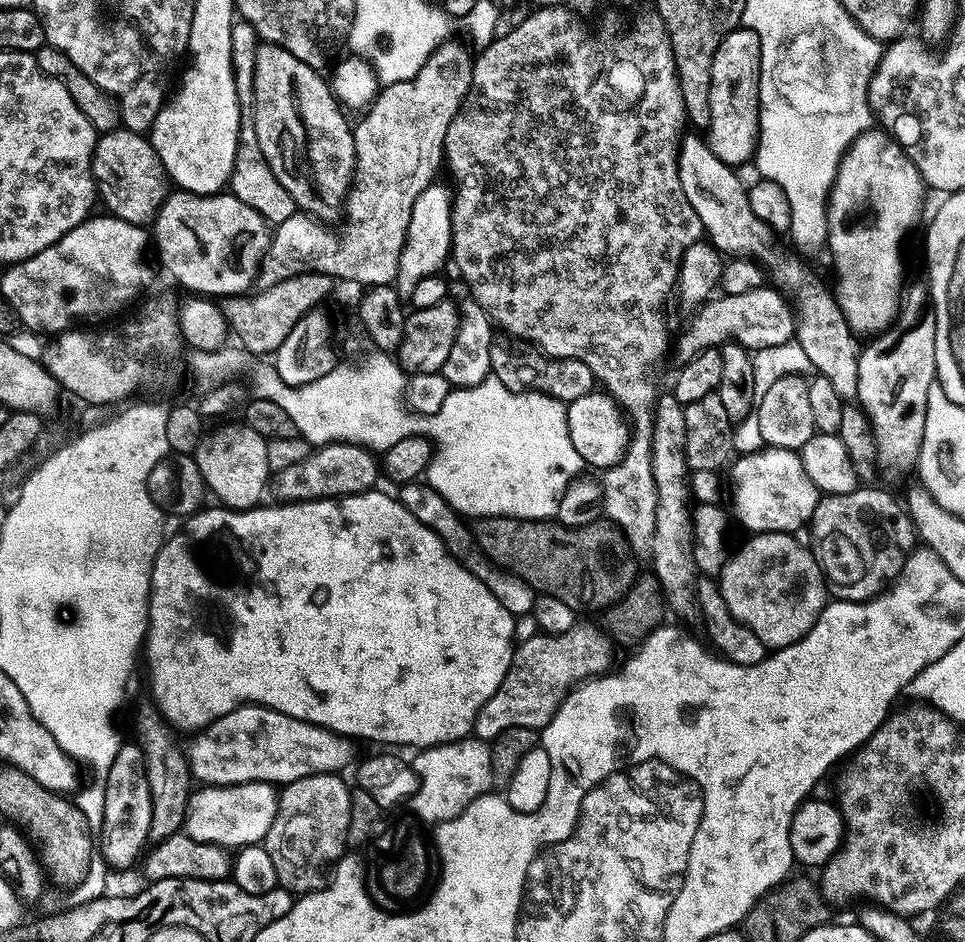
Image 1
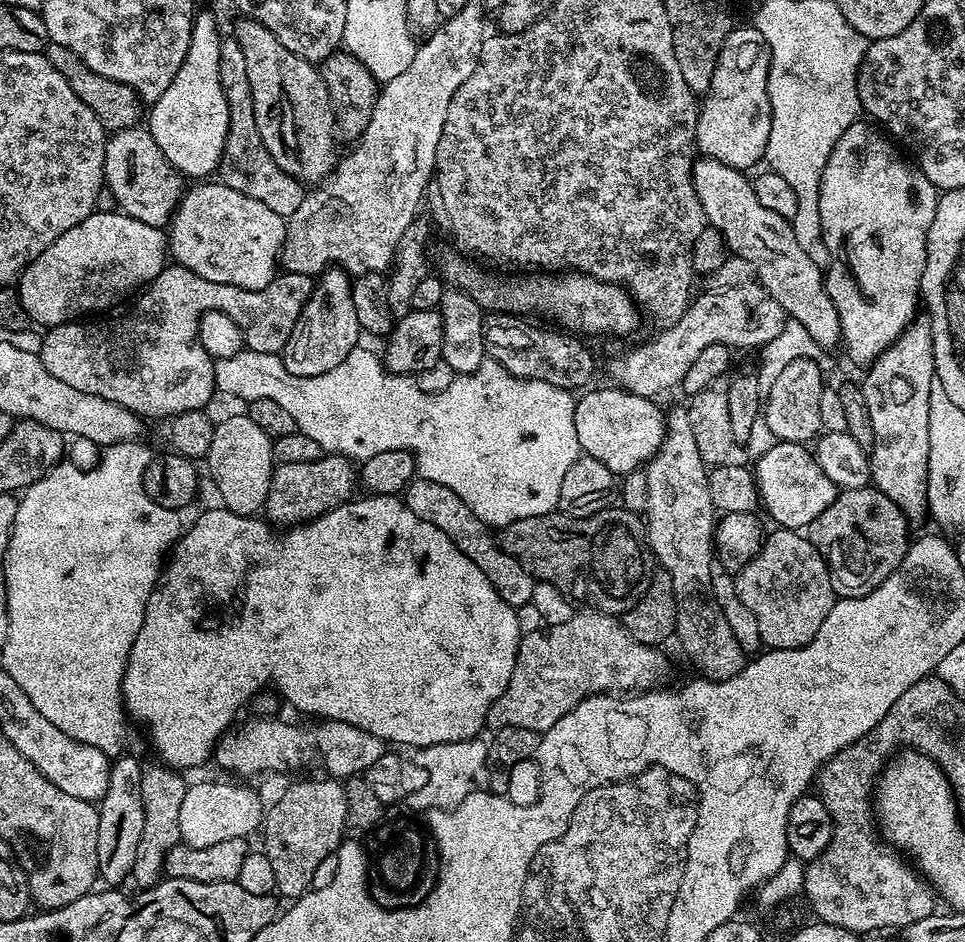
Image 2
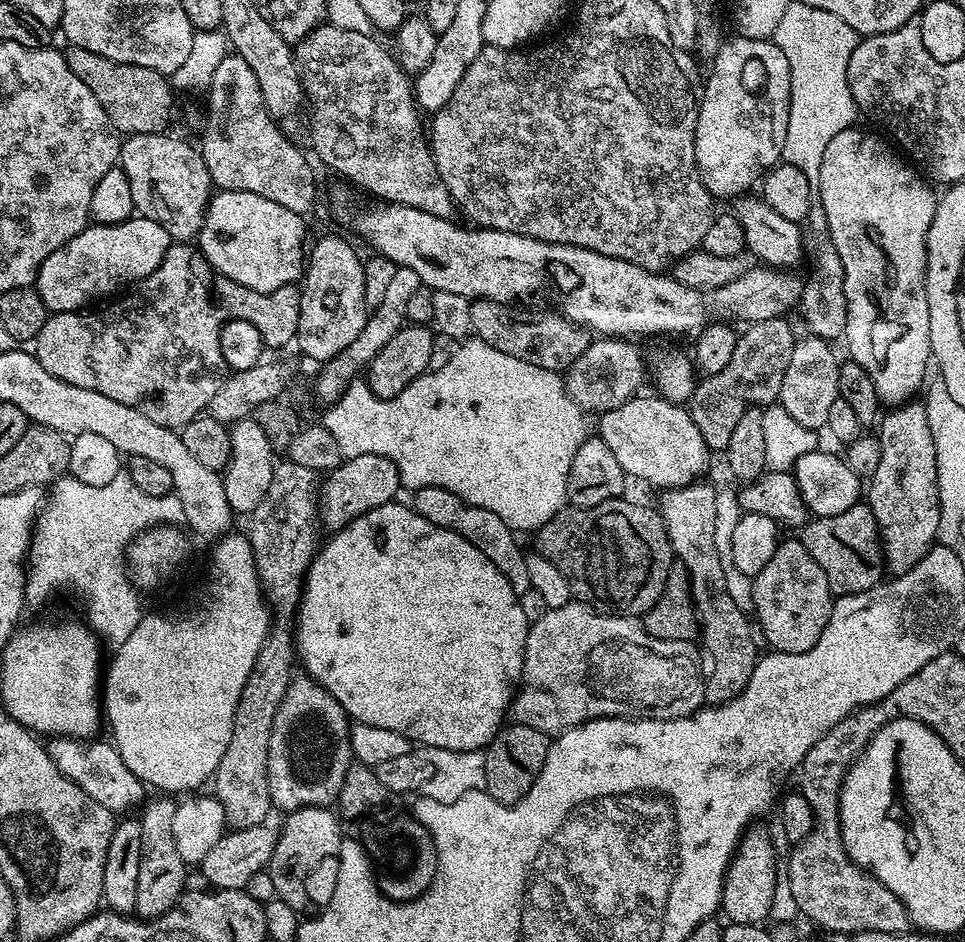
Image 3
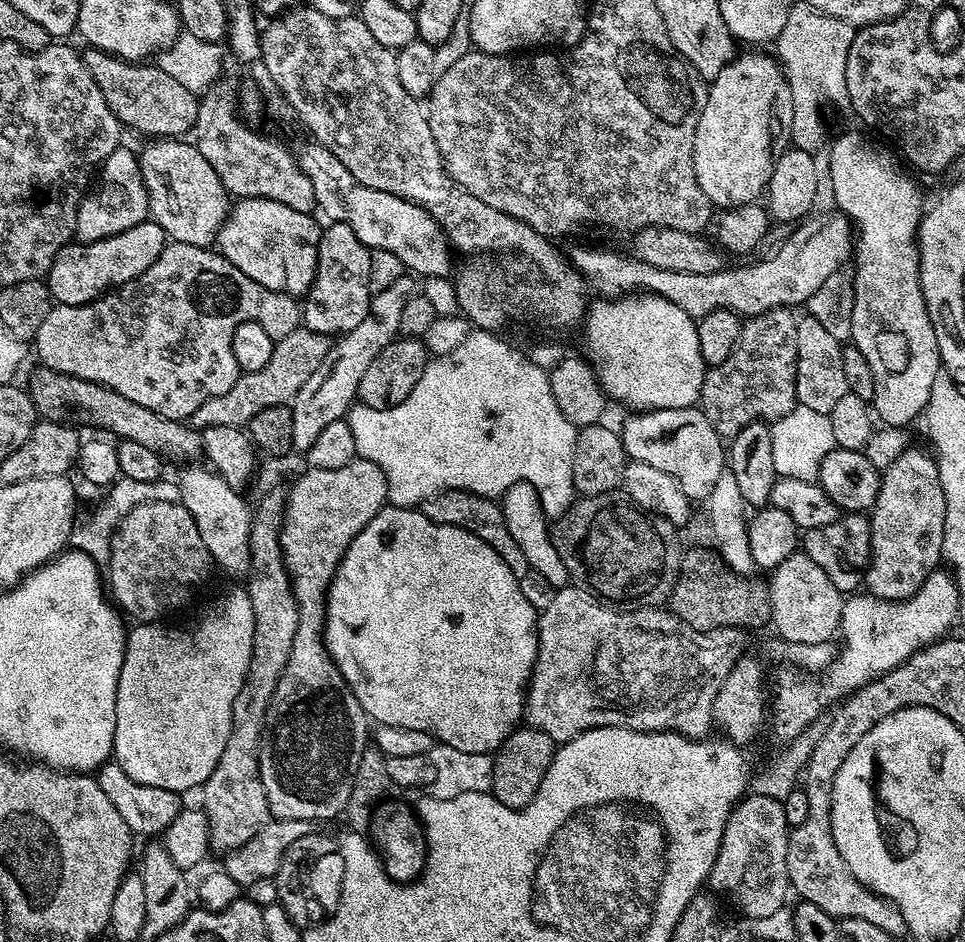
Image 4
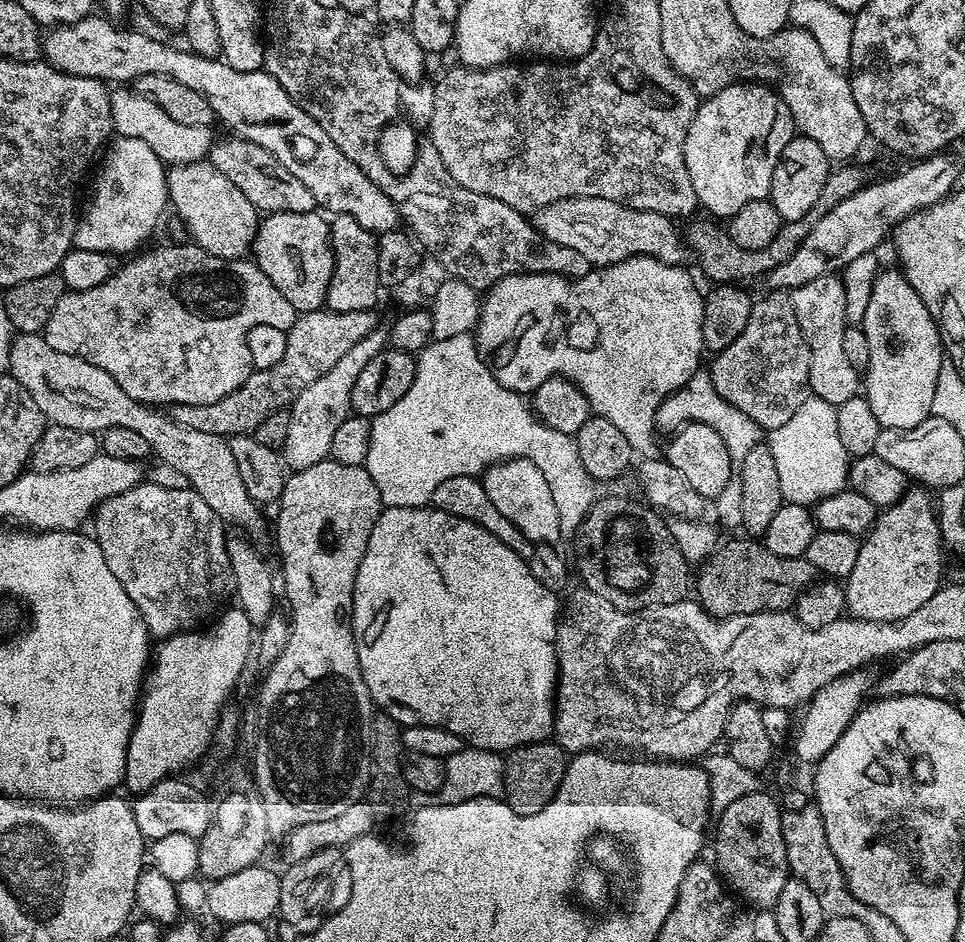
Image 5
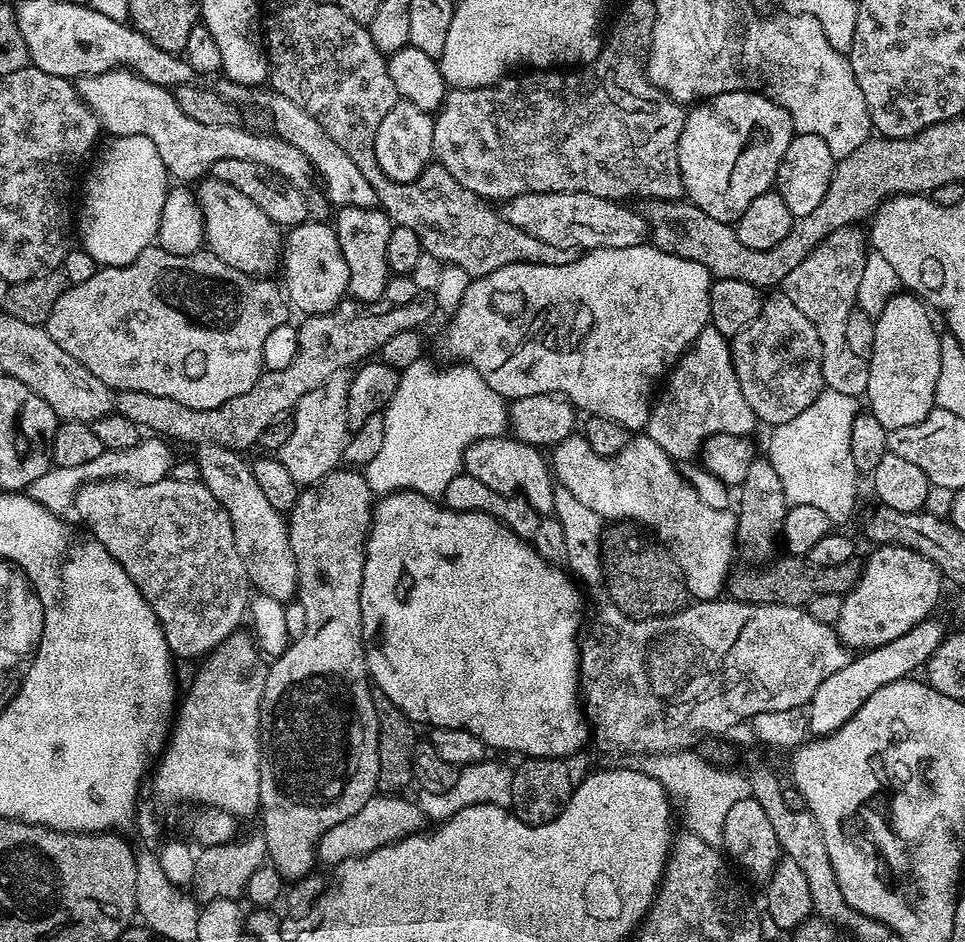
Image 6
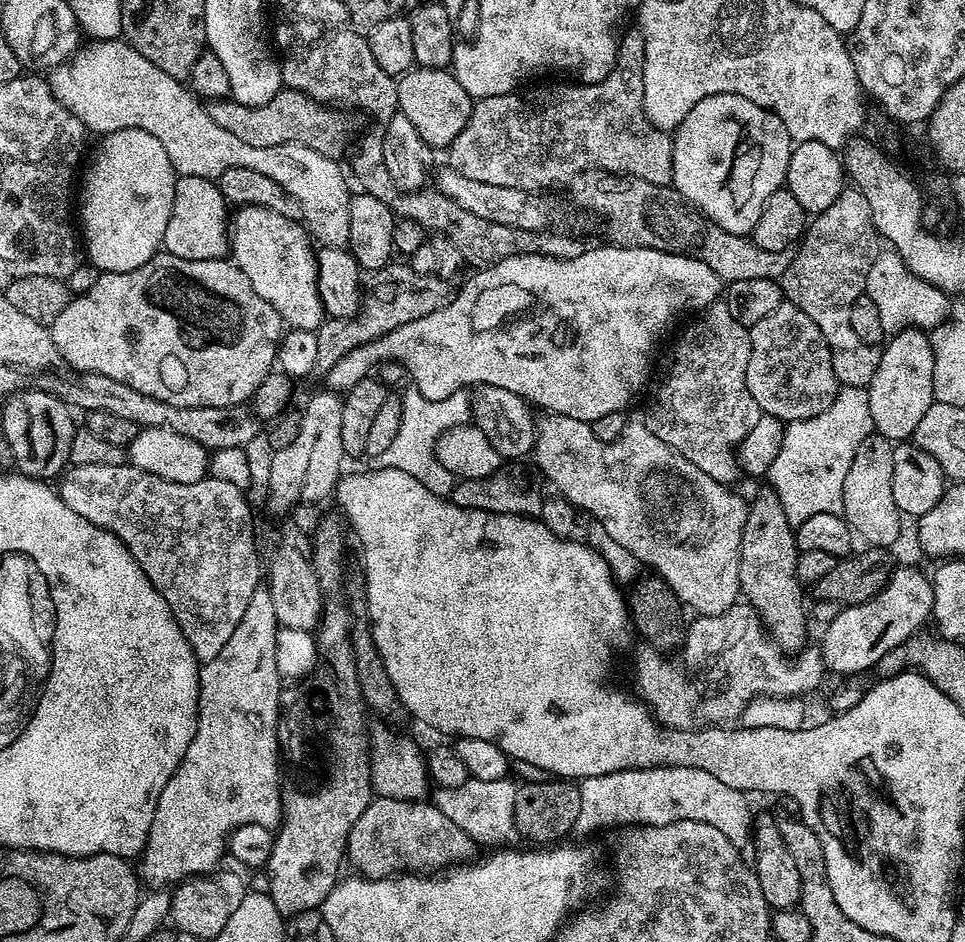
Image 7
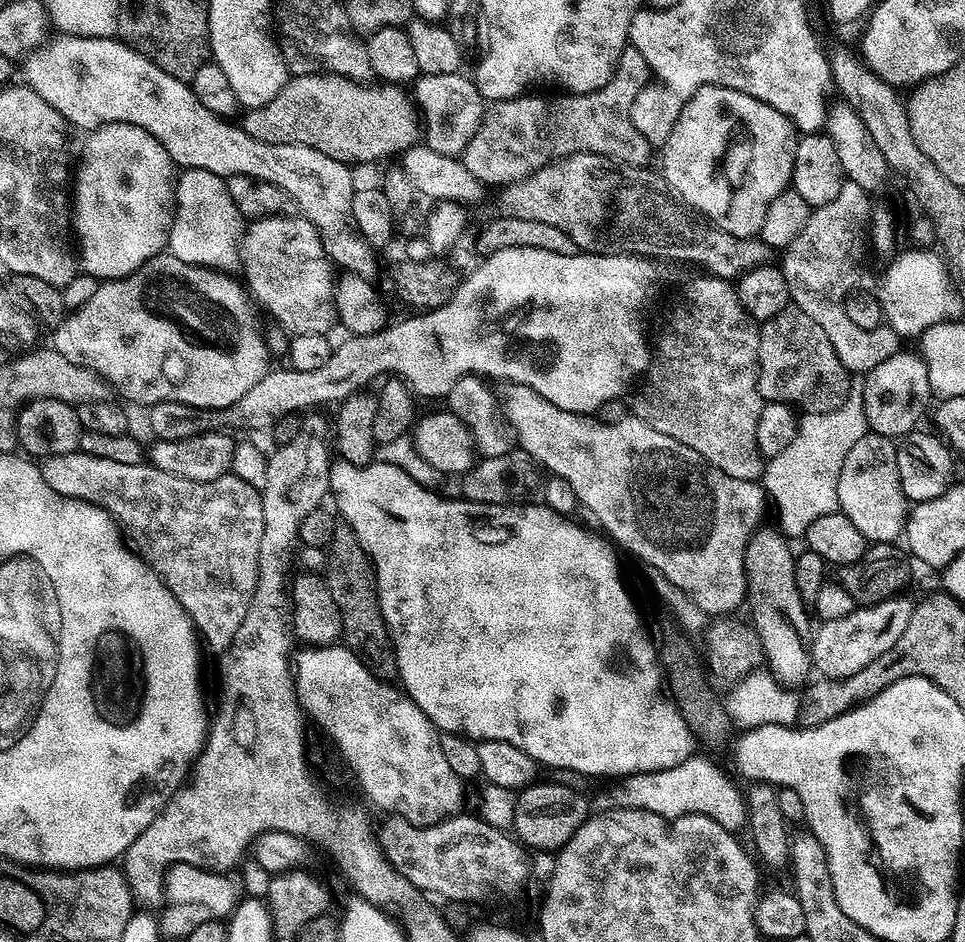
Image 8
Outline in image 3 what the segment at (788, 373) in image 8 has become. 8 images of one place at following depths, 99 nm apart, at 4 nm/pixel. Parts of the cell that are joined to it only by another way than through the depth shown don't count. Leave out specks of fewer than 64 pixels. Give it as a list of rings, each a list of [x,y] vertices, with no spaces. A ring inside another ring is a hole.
[[[787,319],[757,320],[749,323],[745,332],[736,338],[734,354],[729,364],[718,374],[703,377],[692,391],[690,411],[694,426],[702,434],[709,449],[727,449],[734,425],[748,408],[775,405],[782,390],[782,378],[786,376],[786,366],[790,366],[790,354],[794,335]]]

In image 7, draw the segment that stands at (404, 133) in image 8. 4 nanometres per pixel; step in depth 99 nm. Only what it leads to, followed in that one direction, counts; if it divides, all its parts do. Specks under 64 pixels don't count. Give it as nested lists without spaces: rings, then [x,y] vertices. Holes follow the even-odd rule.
[[[282,88],[270,102],[258,107],[242,106],[231,98],[214,100],[207,105],[207,110],[218,126],[250,146],[304,144],[324,156],[336,158],[341,155],[346,142],[346,120],[338,112],[340,110],[311,99],[301,91]]]

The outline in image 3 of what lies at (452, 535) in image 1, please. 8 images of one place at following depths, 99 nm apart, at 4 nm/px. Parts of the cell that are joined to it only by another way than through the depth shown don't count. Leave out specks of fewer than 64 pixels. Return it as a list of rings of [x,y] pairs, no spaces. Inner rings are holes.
[[[442,486],[418,488],[411,493],[411,496],[410,506],[418,514],[422,514],[422,518],[426,518],[430,522],[466,538],[466,542],[478,546],[478,550],[482,550],[482,554],[486,554],[486,558],[490,562],[494,562],[494,566],[498,566],[498,570],[506,578],[508,587],[514,589],[518,594],[531,588],[530,576],[527,574],[526,556],[524,552],[520,553],[520,546],[516,542],[518,540],[517,533],[508,528],[506,522],[502,522],[502,518],[498,518],[498,514],[490,514],[490,510],[482,510],[482,506],[474,506]]]

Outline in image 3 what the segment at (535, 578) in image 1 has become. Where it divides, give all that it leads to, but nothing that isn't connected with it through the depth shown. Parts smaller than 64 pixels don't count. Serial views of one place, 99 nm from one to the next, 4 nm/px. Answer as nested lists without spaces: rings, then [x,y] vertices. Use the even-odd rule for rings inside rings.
[[[626,499],[606,500],[589,508],[565,506],[561,512],[554,514],[554,518],[550,518],[550,522],[536,529],[534,548],[561,571],[569,584],[571,595],[577,601],[636,618],[648,612],[654,602],[658,602],[674,557],[672,543],[668,540],[664,519],[659,511],[655,507],[647,508],[644,504],[635,504]]]

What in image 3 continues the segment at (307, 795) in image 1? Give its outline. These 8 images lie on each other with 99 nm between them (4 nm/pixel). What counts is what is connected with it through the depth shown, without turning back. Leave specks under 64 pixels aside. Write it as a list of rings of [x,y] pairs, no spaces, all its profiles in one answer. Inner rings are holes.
[[[331,807],[301,808],[300,811],[291,813],[284,824],[284,832],[277,835],[274,854],[270,858],[266,871],[274,882],[276,891],[275,899],[286,902],[297,913],[303,913],[303,908],[308,904],[308,879],[312,871],[323,860],[328,860],[337,855],[340,850],[340,824],[342,820]]]

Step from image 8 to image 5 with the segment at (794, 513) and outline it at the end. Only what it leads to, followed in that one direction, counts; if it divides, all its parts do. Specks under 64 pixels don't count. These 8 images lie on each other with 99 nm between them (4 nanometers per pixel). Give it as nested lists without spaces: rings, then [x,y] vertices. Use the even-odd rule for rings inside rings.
[[[810,396],[794,417],[771,429],[768,445],[777,463],[785,503],[810,506],[847,487],[850,457],[838,435],[837,407]]]

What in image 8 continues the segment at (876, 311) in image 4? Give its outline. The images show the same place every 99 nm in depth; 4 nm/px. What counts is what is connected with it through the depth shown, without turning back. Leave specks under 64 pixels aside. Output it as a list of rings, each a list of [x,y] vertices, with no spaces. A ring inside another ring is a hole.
[[[901,350],[886,362],[874,366],[864,377],[864,406],[868,427],[879,436],[899,438],[908,435],[917,427],[920,415],[928,408],[928,399],[933,399],[927,362],[915,351]]]

